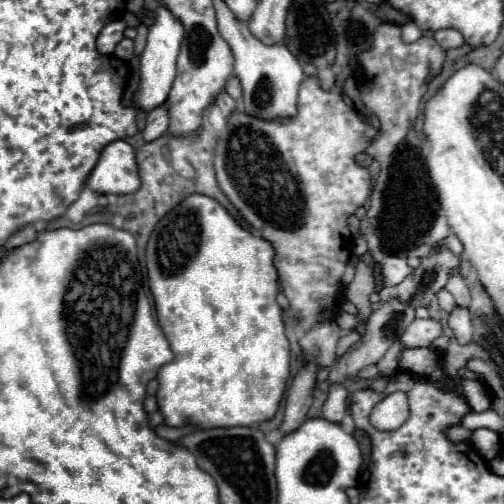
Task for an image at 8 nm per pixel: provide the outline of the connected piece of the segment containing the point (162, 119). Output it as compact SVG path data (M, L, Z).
M165 105L153 109L149 115L147 115L147 125L145 125L145 131L143 131L143 139L149 143L149 141L155 141L159 139L169 127L169 115L167 115L167 109Z

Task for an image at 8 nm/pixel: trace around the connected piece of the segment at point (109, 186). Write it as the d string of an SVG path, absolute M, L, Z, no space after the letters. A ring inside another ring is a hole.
M125 141L109 143L89 173L85 183L91 191L103 195L119 195L119 193L133 193L139 189L139 175L135 163L135 149Z

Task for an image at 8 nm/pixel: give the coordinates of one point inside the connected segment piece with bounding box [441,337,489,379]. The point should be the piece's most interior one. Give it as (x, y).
(456, 356)

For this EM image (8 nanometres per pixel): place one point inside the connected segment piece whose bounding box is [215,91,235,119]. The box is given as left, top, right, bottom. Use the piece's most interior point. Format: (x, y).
(224, 102)

